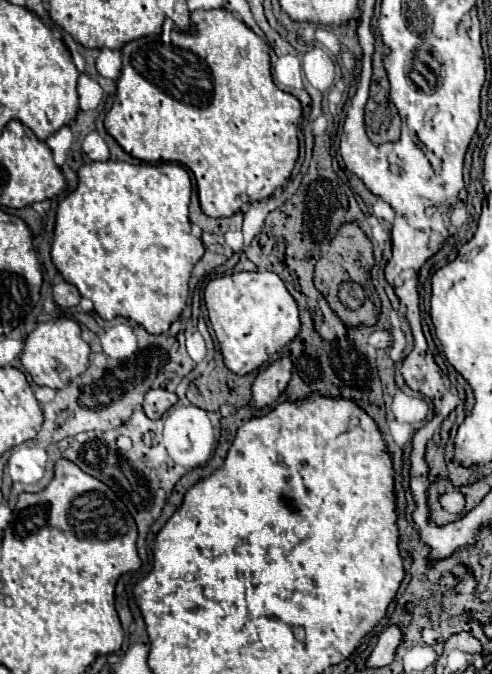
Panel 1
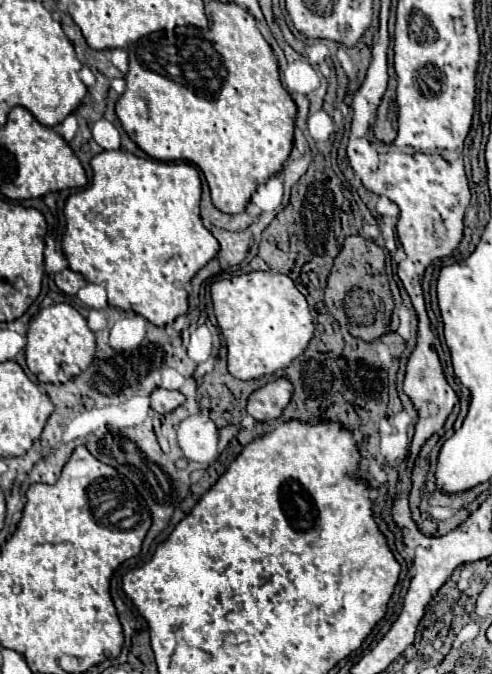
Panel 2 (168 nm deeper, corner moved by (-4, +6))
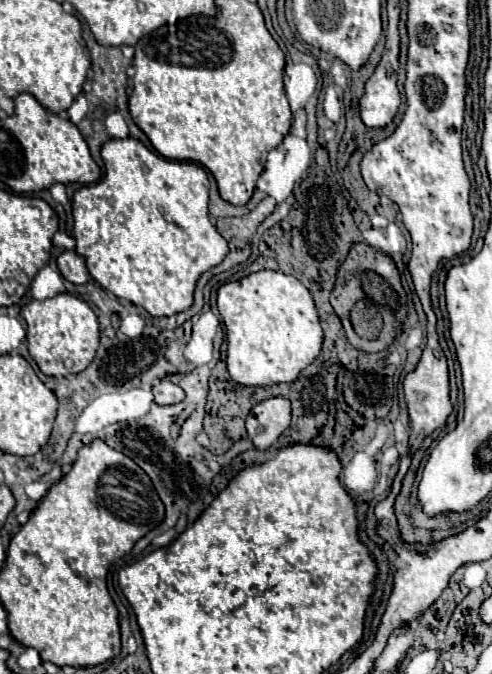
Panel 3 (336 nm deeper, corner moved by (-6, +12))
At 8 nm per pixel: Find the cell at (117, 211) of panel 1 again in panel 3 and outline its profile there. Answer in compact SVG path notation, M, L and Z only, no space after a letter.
M123 138L123 140L109 140L103 144L101 148L101 158L103 158L103 164L105 164L105 174L99 182L95 184L89 184L89 186L83 186L79 188L75 194L73 194L73 238L77 242L75 246L75 252L79 256L85 258L87 262L87 270L91 274L91 278L107 292L115 294L117 298L123 298L123 300L129 300L133 302L135 306L141 306L145 308L151 316L173 316L173 314L179 314L183 310L187 310L191 304L193 304L193 290L195 290L195 282L197 278L209 270L211 266L217 266L225 254L227 254L227 240L217 232L217 228L211 224L209 220L209 212L207 212L207 202L209 202L209 178L207 178L207 172L199 166L199 164L193 164L193 162L177 162L177 160L167 160L155 152L151 152L149 148L145 148L139 140L135 138Z

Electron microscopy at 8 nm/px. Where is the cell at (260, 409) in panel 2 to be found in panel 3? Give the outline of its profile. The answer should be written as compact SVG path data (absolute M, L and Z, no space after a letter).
M273 396L253 406L247 416L247 434L257 448L269 448L291 422L291 404L285 396Z

